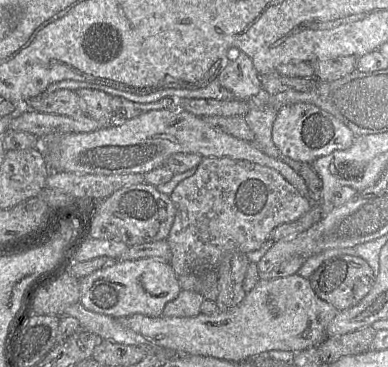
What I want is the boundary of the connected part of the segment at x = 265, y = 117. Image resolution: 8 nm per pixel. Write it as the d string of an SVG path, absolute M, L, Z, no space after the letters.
M251 105L245 119L254 133L253 144L266 155L281 160L282 153L272 141L272 127L277 111L270 108Z

